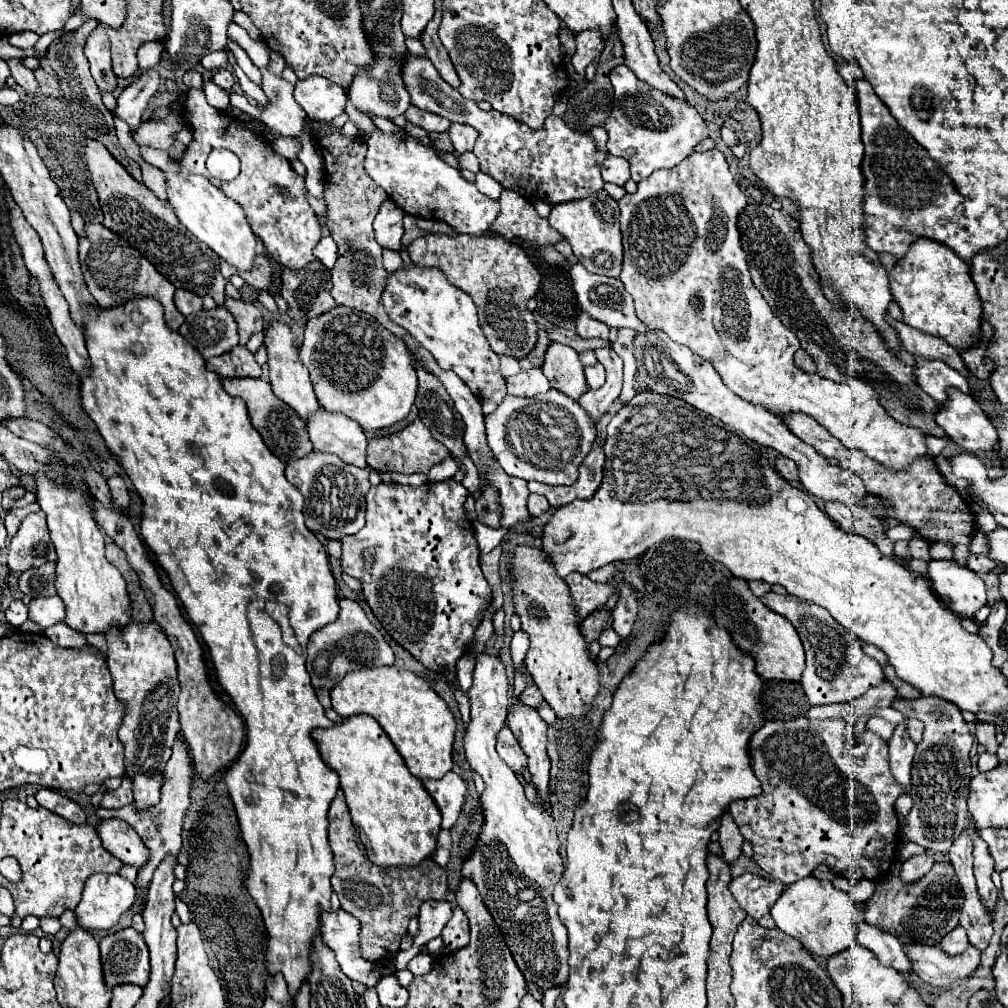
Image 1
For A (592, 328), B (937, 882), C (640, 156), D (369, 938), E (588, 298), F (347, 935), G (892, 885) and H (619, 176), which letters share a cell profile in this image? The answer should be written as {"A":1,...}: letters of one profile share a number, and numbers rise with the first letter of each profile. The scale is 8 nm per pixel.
{"A":1,"B":2,"C":3,"D":4,"E":5,"F":6,"G":2,"H":7}

